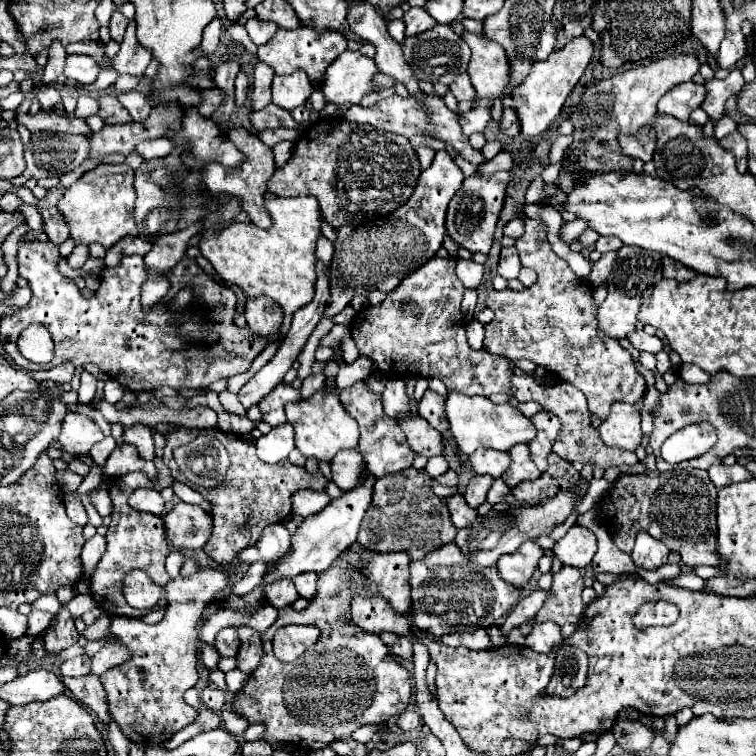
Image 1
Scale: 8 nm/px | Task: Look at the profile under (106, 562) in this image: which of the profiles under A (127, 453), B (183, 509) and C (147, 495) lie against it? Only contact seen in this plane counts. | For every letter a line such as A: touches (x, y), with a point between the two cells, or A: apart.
A: touches (144, 471)
B: touches (165, 534)
C: touches (139, 510)

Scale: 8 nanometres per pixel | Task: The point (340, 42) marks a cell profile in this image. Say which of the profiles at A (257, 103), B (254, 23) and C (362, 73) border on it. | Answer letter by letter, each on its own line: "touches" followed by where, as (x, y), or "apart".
A: touches (267, 65)
B: touches (270, 39)
C: touches (330, 64)

